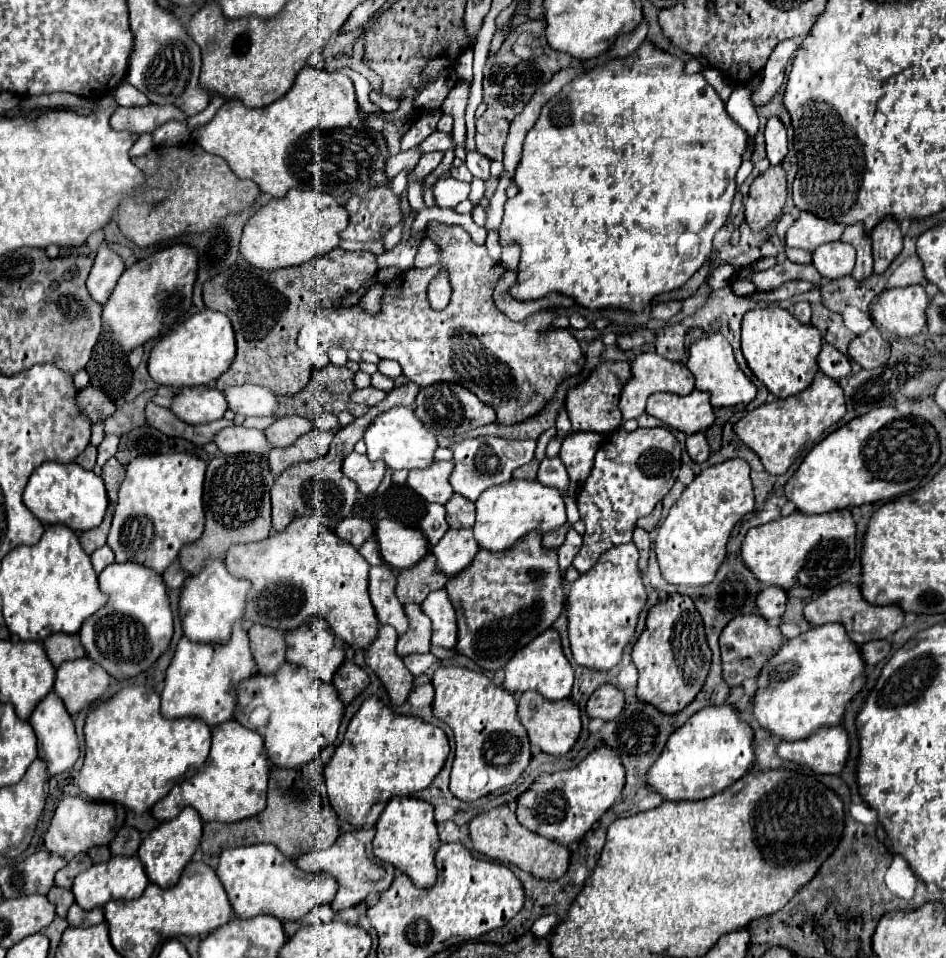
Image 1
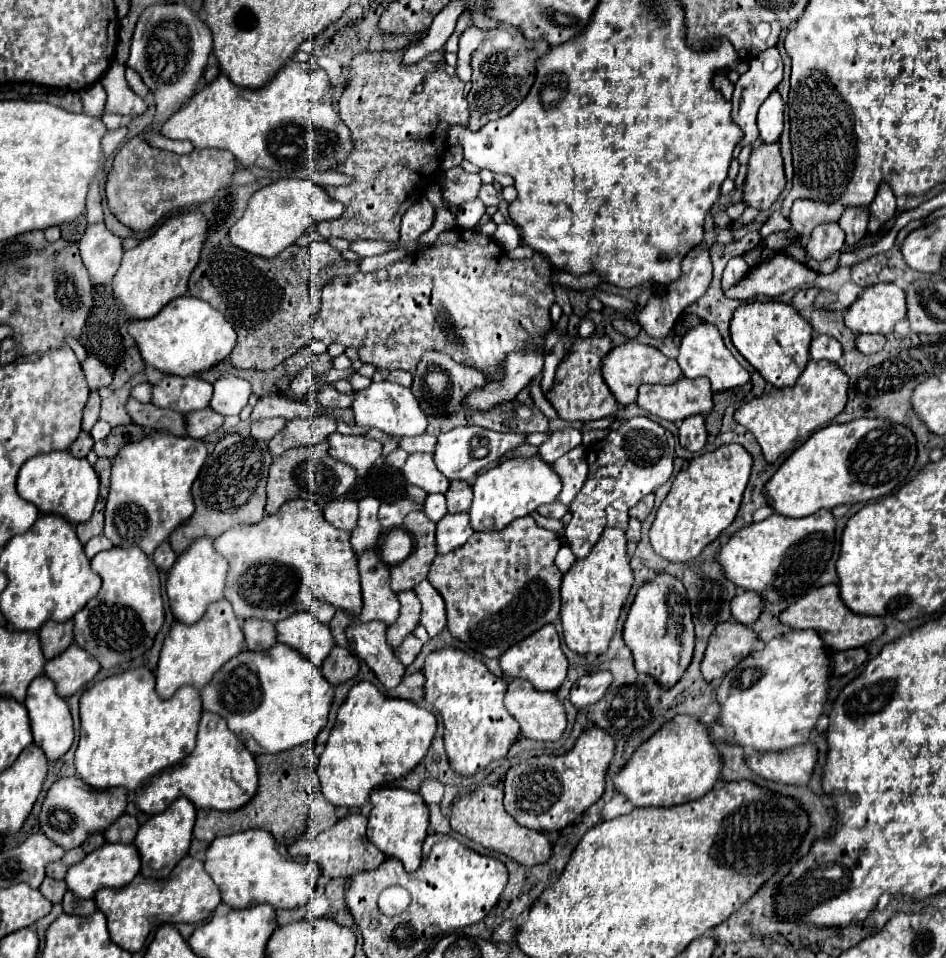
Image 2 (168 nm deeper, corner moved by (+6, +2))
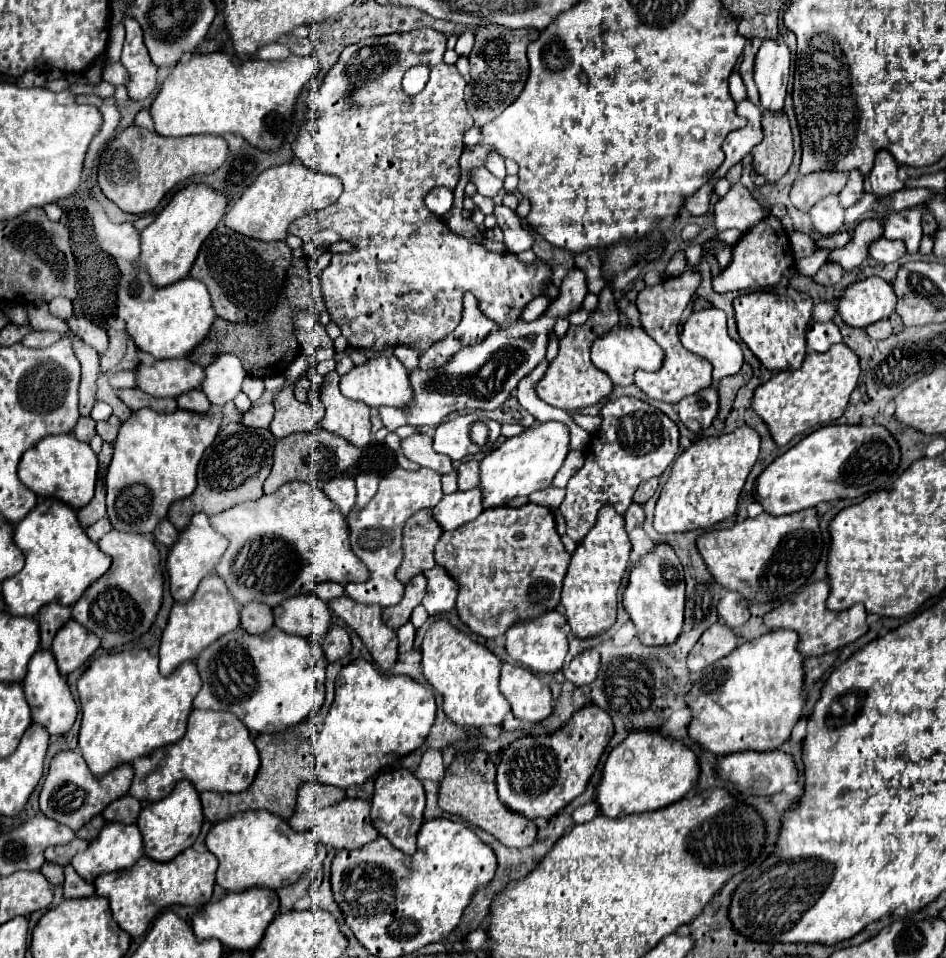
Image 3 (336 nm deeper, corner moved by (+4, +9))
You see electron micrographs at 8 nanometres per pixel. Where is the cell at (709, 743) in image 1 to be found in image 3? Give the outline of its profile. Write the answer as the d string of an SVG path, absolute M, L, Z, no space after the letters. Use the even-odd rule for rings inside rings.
M638 730L608 754L602 770L602 780L596 788L596 804L600 808L600 814L608 818L652 812L680 800L694 788L696 780L698 760L690 748L656 732Z

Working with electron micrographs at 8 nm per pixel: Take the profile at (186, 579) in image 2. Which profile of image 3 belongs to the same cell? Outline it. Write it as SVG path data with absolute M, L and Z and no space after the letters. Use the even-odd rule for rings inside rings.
M204 512L194 514L192 520L190 520L190 524L178 534L178 540L172 544L170 554L168 554L168 560L166 560L166 568L168 568L168 576L170 576L172 598L174 600L188 600L196 592L200 580L204 576L208 576L208 574L214 572L214 566L222 558L226 546L228 546L226 538L210 526L208 516Z

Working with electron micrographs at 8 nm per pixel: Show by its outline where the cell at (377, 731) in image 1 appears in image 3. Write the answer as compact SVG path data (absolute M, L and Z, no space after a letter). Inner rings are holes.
M362 658L352 660L336 676L334 702L324 718L324 728L318 732L314 740L316 778L322 780L324 784L332 784L344 790L350 788L352 784L366 782L372 774L380 772L386 766L396 764L406 754L418 750L424 744L434 724L434 716L436 716L436 704L434 704L434 694L430 688L426 688L424 684L404 674L392 674L392 676L382 674L380 670L374 668L374 664Z

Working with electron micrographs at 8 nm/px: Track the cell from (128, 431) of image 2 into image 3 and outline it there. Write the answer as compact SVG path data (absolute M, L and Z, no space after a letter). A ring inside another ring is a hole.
M110 416L108 420L102 420L102 422L98 422L96 424L96 432L98 432L98 436L104 440L104 442L114 442L116 440L116 434L118 434L118 430L120 430L120 420L116 418L116 416Z

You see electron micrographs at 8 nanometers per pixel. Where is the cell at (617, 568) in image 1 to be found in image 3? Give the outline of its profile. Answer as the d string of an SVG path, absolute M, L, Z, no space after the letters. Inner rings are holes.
M604 506L598 512L596 524L572 554L572 562L564 576L560 604L564 608L564 616L574 636L578 638L596 636L616 622L616 604L618 604L616 594L630 560L630 548L632 544L624 530L622 516L614 508Z

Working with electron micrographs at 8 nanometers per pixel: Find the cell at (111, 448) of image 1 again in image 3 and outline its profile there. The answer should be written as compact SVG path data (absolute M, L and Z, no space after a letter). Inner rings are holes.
M96 400L90 416L92 416L96 422L100 422L100 420L106 420L110 414L112 414L112 408L110 408L106 402L100 402L100 400Z

